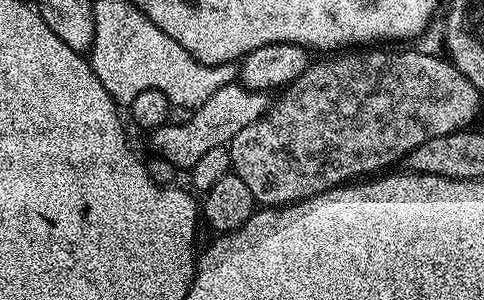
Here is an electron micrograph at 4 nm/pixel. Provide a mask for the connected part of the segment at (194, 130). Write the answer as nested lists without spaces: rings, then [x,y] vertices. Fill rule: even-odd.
[[[233,83],[222,87],[218,91],[214,91],[214,95],[210,95],[210,99],[206,99],[204,105],[200,105],[197,109],[193,109],[192,117],[179,123],[169,123],[160,129],[151,130],[152,150],[155,156],[166,159],[177,171],[191,171],[194,163],[198,163],[198,159],[202,159],[202,155],[206,155],[206,151],[214,151],[215,149],[223,149],[233,139],[234,135],[238,135],[238,131],[242,131],[242,127],[250,127],[250,123],[254,123],[268,109],[270,97],[267,92],[259,89],[248,89],[245,85]]]

